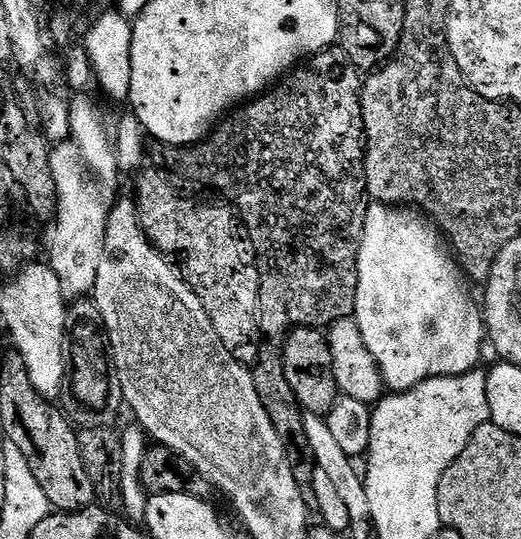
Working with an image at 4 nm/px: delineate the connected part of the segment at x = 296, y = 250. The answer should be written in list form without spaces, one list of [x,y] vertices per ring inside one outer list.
[[[335,45],[330,49],[325,51],[319,51],[317,54],[310,56],[306,61],[300,62],[298,66],[294,68],[286,77],[278,80],[270,89],[263,92],[262,95],[242,104],[238,109],[232,110],[230,114],[226,116],[212,130],[211,134],[207,138],[202,139],[201,142],[194,144],[190,147],[178,147],[177,145],[169,145],[168,143],[162,143],[160,139],[151,139],[150,142],[146,144],[145,147],[146,154],[149,156],[150,162],[152,164],[158,165],[162,170],[166,171],[168,175],[172,177],[178,177],[178,175],[184,175],[187,179],[192,179],[195,183],[200,183],[203,187],[212,187],[215,191],[223,191],[223,195],[228,204],[237,212],[238,218],[241,220],[242,226],[245,228],[246,234],[249,236],[252,244],[253,250],[260,260],[263,259],[267,263],[272,263],[271,275],[264,274],[259,281],[259,334],[262,336],[263,340],[259,344],[259,356],[257,361],[250,368],[251,376],[253,377],[253,385],[257,389],[257,397],[261,397],[261,405],[265,405],[265,413],[269,413],[269,421],[273,421],[273,429],[277,429],[277,437],[281,437],[284,441],[289,441],[287,443],[287,456],[289,457],[289,465],[293,469],[293,477],[297,477],[297,489],[301,489],[301,497],[305,497],[305,505],[307,506],[308,512],[315,513],[318,512],[319,506],[317,505],[317,497],[313,493],[313,477],[316,473],[315,458],[313,457],[313,449],[309,449],[309,441],[305,437],[305,423],[303,421],[303,416],[305,414],[302,407],[299,406],[297,397],[293,397],[293,389],[289,389],[289,381],[285,381],[285,369],[283,368],[283,343],[287,340],[287,332],[292,331],[294,327],[313,327],[316,329],[327,329],[330,328],[332,323],[341,321],[342,319],[350,319],[354,316],[355,313],[355,298],[357,297],[357,285],[359,284],[359,242],[363,236],[363,226],[365,225],[365,217],[367,216],[367,208],[369,206],[369,196],[367,194],[367,172],[365,170],[365,132],[363,129],[363,100],[361,98],[361,71],[360,68],[356,67],[352,63],[350,57],[348,57],[344,52],[342,47]]]

